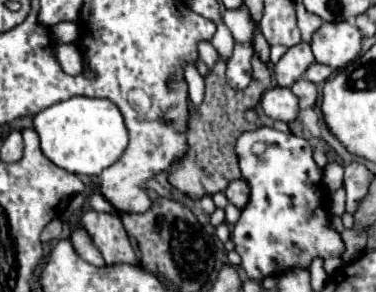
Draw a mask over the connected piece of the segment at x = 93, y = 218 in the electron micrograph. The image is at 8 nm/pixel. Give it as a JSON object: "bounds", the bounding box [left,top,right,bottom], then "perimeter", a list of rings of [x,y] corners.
{"bounds":[78,211,136,265],"perimeter":[[[86,211],[78,221],[88,229],[94,245],[100,249],[106,265],[114,263],[136,263],[134,249],[124,231],[118,215],[106,215],[96,211]]]}

